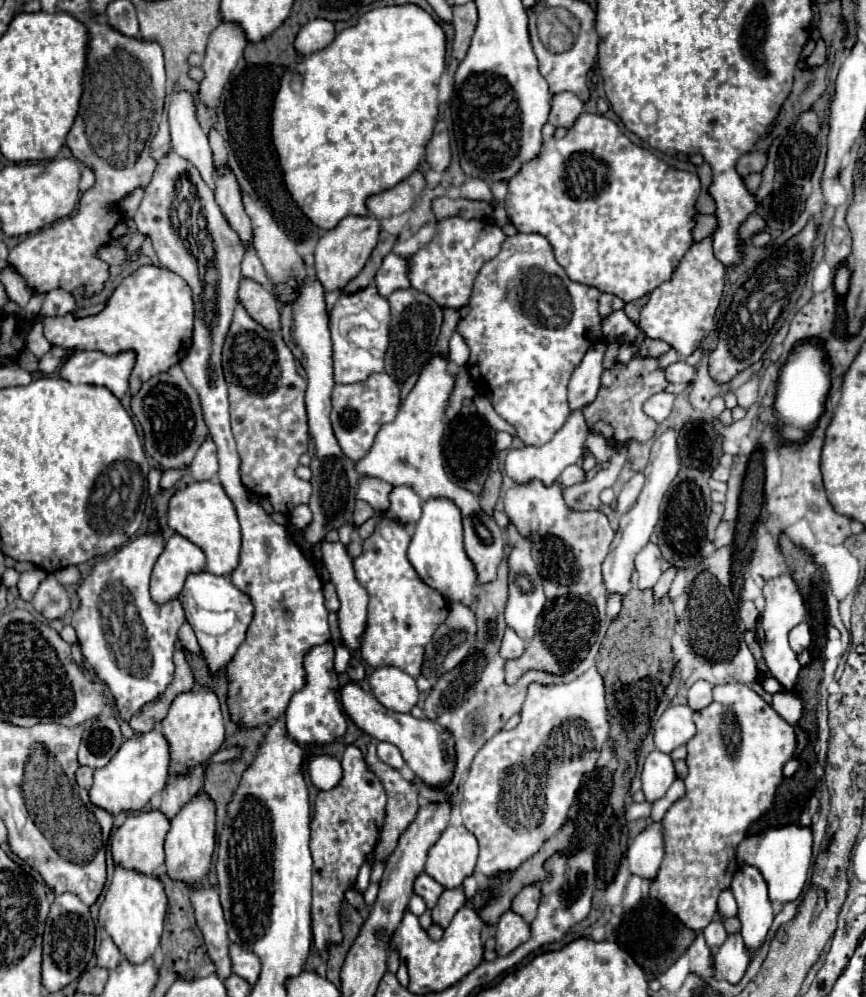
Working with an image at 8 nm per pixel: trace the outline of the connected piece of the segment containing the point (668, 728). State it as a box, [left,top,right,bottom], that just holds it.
[654,705,694,753]

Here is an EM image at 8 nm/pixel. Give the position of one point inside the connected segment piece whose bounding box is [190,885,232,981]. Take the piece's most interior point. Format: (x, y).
(209, 917)

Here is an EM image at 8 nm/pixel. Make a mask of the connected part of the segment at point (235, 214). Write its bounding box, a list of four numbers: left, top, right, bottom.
[214,173,252,251]

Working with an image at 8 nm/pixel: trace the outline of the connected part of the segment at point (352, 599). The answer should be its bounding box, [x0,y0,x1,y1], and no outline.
[322,541,368,651]

